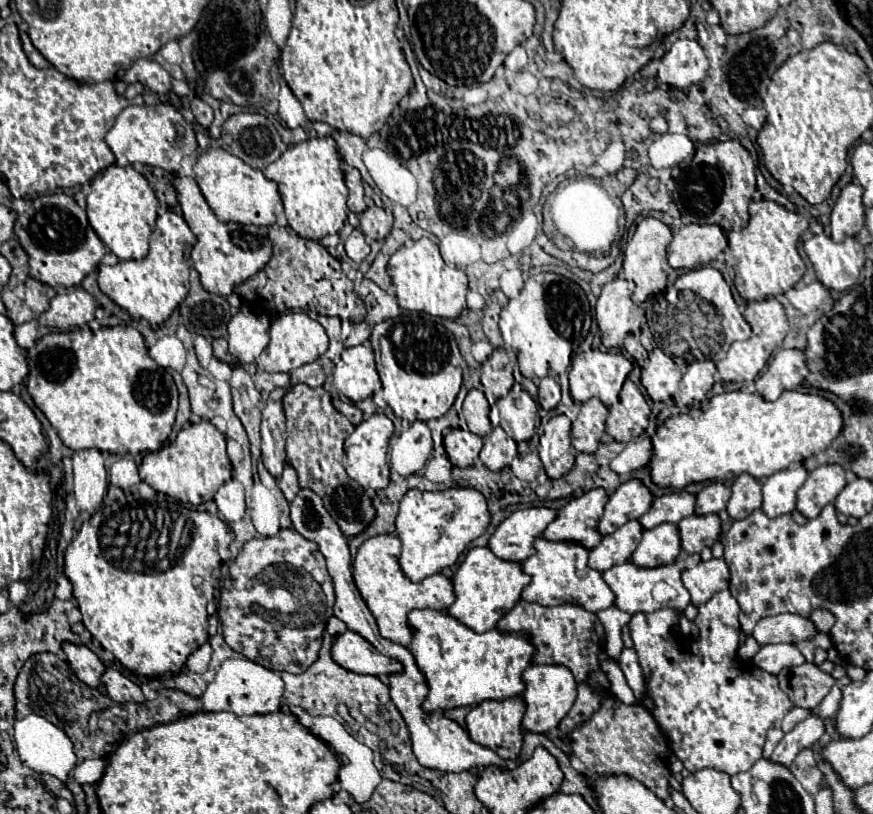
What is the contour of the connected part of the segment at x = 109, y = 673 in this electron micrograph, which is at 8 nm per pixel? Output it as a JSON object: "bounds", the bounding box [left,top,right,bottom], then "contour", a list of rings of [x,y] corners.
{"bounds":[100,669,144,703],"contour":[[[106,669],[100,681],[102,681],[104,693],[108,693],[110,699],[120,701],[120,703],[126,703],[126,701],[144,703],[144,695],[142,695],[140,687],[136,683],[132,683],[128,677],[124,677],[120,671]]]}

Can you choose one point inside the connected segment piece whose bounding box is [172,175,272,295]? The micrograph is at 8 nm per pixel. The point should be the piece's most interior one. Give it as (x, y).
(225, 254)

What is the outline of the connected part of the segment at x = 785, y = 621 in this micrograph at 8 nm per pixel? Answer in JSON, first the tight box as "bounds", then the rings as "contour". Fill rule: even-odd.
{"bounds":[752,613,816,647],"contour":[[[792,613],[764,617],[752,629],[752,637],[760,647],[766,643],[796,643],[796,641],[812,639],[814,635],[816,629],[812,621]]]}

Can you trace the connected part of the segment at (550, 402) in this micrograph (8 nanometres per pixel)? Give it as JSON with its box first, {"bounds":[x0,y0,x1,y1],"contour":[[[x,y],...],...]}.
{"bounds":[538,377,560,411],"contour":[[[544,377],[538,383],[538,404],[546,411],[560,403],[560,385],[552,377]]]}

